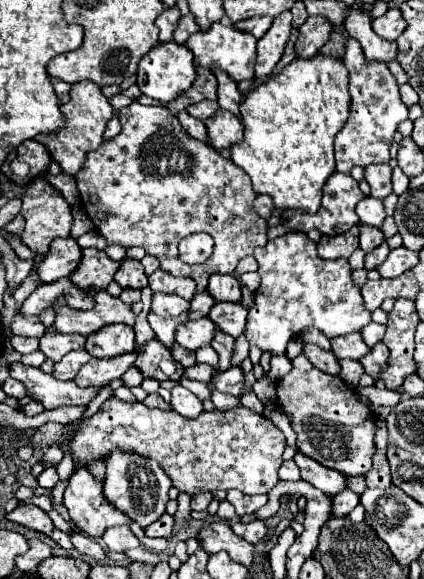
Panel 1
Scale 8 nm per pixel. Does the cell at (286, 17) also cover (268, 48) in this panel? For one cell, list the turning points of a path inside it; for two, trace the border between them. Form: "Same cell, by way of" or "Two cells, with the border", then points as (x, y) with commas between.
Same cell, by way of (272, 36)

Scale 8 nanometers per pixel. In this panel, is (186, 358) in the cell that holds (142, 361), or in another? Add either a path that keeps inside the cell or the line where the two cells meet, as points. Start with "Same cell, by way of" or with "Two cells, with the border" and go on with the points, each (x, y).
Two cells, with the border (169, 348), (169, 350), (172, 352), (174, 359), (178, 363), (180, 363), (182, 367), (185, 368)

